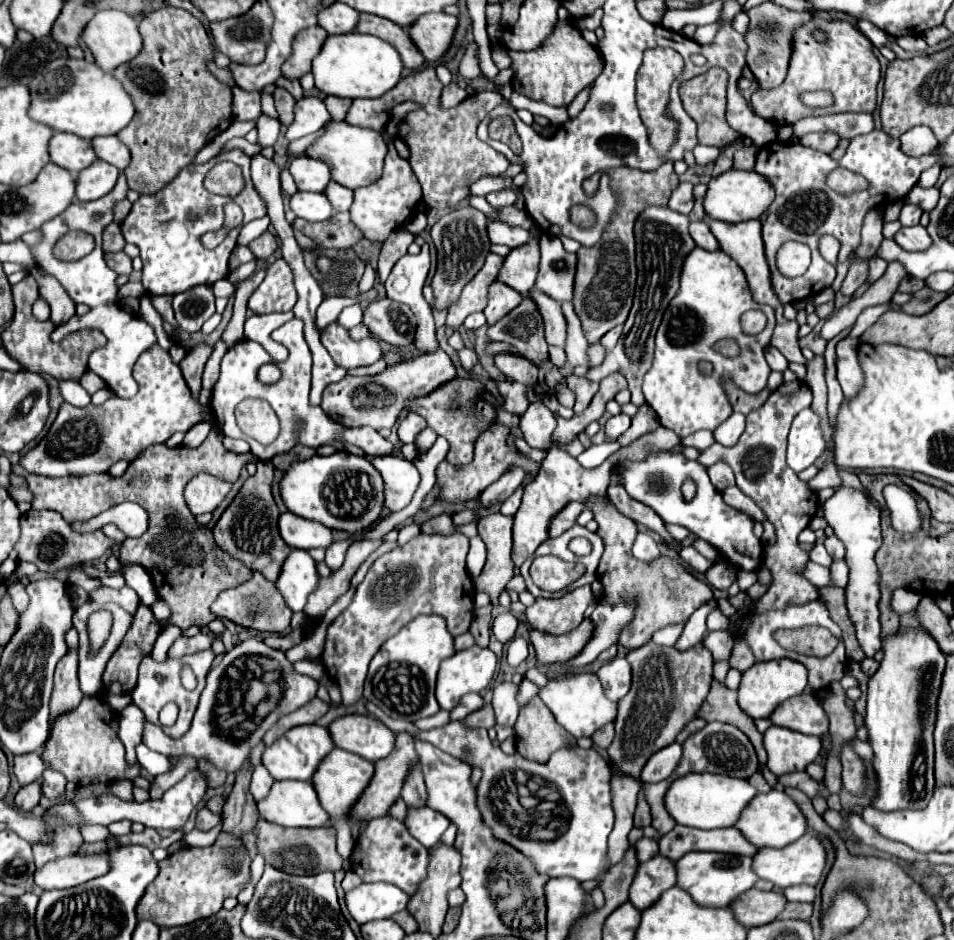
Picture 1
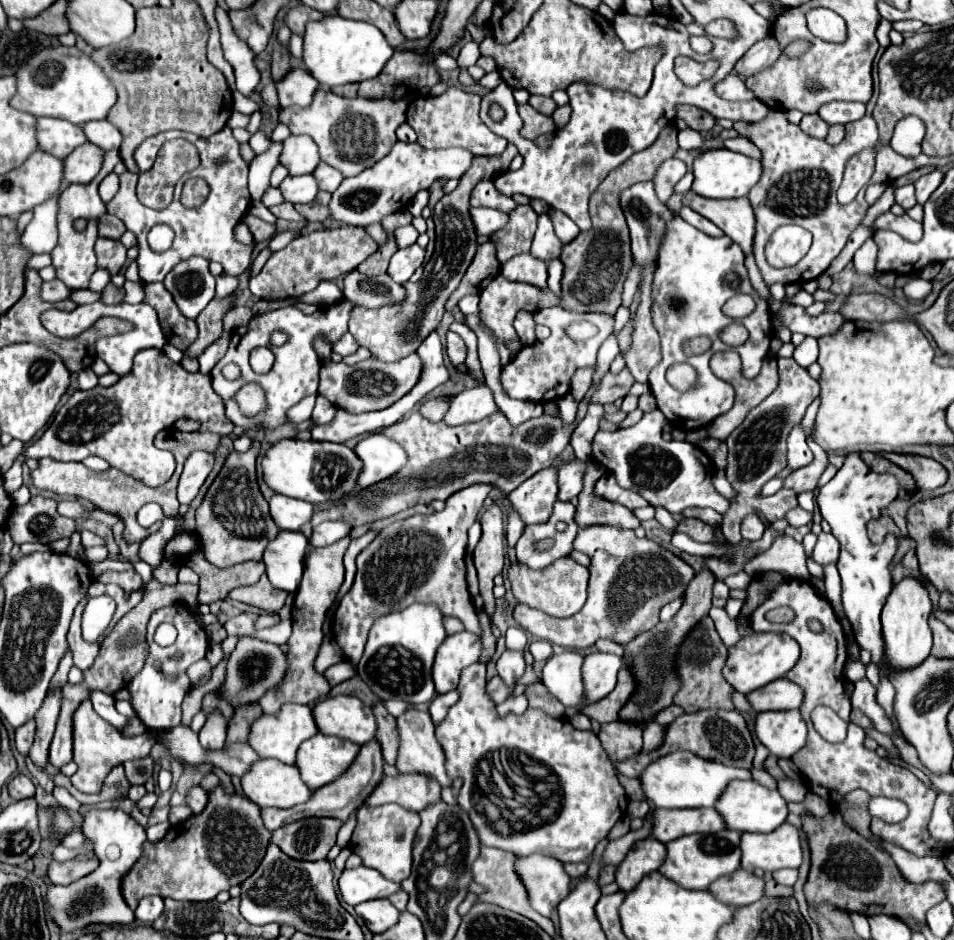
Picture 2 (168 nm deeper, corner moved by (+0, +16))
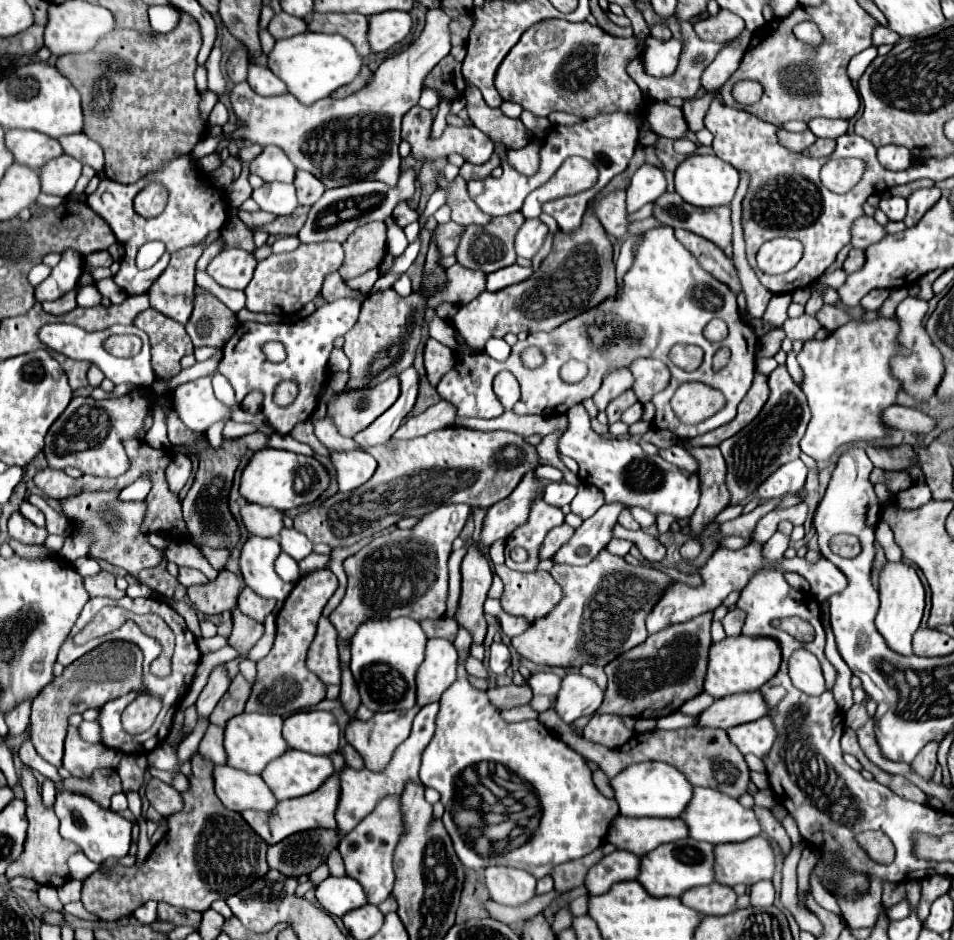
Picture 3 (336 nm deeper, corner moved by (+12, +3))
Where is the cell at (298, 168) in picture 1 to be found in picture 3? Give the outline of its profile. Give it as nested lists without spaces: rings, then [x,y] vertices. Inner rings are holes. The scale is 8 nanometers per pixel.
[[[263,147],[263,151],[249,163],[249,171],[259,175],[263,181],[293,183],[295,165],[287,161],[287,155],[279,147]]]

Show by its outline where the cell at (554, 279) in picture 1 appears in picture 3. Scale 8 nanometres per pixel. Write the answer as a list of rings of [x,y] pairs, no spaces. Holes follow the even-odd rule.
[[[525,219],[515,235],[515,251],[519,257],[531,259],[543,245],[547,235],[547,225],[541,219]]]

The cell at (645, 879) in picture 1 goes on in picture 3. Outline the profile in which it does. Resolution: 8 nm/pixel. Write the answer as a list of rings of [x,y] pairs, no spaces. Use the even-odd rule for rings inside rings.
[[[613,851],[595,863],[585,875],[585,887],[591,895],[607,893],[617,881],[631,881],[639,873],[639,857],[627,851]]]

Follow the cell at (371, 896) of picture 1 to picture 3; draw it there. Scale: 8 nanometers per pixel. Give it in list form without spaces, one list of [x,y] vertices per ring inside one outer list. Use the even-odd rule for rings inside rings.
[[[327,877],[317,887],[317,901],[329,913],[343,917],[347,911],[367,903],[363,887],[351,877]]]

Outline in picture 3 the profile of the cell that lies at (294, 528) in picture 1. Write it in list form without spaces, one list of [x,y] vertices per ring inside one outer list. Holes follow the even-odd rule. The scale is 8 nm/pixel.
[[[257,503],[241,507],[241,521],[249,535],[257,537],[277,537],[279,529],[283,529],[283,513]]]

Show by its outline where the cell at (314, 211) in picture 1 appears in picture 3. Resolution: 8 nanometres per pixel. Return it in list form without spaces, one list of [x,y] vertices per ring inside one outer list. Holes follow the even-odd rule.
[[[263,183],[259,189],[253,189],[255,203],[273,215],[291,215],[297,207],[295,187],[287,183]]]

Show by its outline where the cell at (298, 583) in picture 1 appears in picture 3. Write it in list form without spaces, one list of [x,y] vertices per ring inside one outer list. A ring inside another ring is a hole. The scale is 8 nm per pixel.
[[[249,537],[241,547],[239,571],[247,587],[251,587],[257,595],[285,601],[293,585],[281,581],[281,577],[273,569],[273,563],[279,557],[279,553],[281,549],[279,549],[277,539]]]

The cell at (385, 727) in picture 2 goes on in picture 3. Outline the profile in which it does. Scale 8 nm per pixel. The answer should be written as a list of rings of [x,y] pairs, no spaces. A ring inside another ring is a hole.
[[[341,663],[341,671],[343,671],[343,677],[341,677],[341,695],[339,695],[339,701],[343,703],[343,707],[349,713],[349,717],[353,717],[357,705],[361,703],[359,701],[359,689],[357,689],[357,683],[355,683],[355,679],[351,675],[351,669]]]

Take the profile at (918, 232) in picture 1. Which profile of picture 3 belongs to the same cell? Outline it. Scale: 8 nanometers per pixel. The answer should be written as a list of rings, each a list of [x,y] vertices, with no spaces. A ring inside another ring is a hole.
[[[861,215],[851,225],[851,245],[857,249],[867,249],[869,245],[873,245],[883,237],[885,237],[885,229],[873,217]]]

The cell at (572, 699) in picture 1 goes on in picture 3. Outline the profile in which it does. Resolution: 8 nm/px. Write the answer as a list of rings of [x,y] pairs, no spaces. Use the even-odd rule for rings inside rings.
[[[541,671],[541,673],[531,675],[531,679],[527,683],[529,683],[533,695],[557,695],[561,679],[551,671]]]

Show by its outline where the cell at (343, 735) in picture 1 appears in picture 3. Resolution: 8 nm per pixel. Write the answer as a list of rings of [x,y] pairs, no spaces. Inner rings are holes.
[[[299,711],[283,721],[283,739],[289,749],[331,755],[339,749],[339,727],[329,711]]]

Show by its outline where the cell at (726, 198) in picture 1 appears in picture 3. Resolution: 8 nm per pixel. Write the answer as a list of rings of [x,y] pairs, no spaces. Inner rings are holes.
[[[691,155],[675,169],[675,191],[695,207],[719,207],[729,205],[739,185],[739,173],[733,165],[717,155]]]

